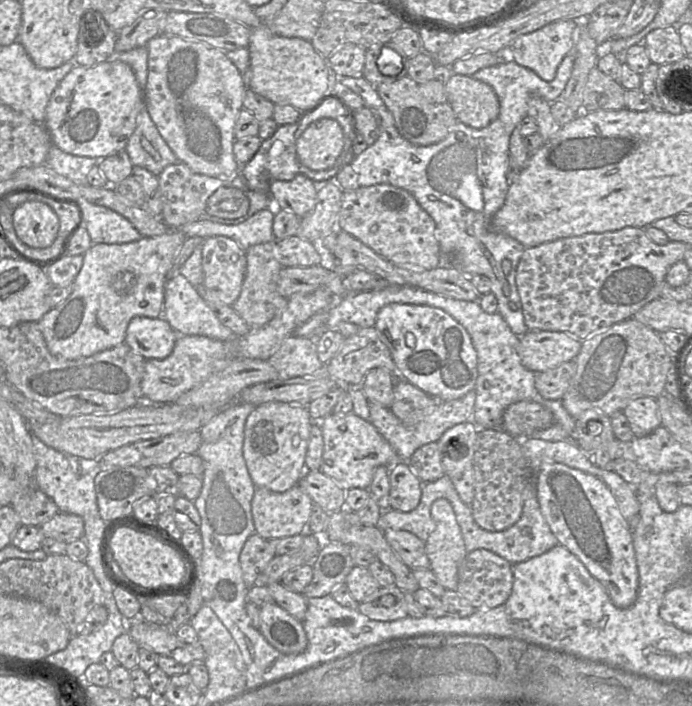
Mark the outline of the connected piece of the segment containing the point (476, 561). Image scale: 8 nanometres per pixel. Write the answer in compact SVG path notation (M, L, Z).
M477 549L468 553L458 570L456 591L475 607L494 608L504 604L512 592L513 566L491 551Z

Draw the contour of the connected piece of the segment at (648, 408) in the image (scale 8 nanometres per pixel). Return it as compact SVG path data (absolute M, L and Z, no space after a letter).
M643 397L633 400L623 410L635 437L644 437L661 426L657 399Z

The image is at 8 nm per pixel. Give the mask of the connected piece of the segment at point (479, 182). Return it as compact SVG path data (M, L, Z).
M575 46L560 63L552 81L545 81L533 70L517 64L510 59L506 52L502 55L503 60L500 63L482 68L472 75L475 79L494 89L500 104L498 117L487 127L480 129L458 121L444 139L428 146L415 145L400 134L393 114L376 88L363 76L342 76L338 77L338 80L359 94L363 98L365 106L376 115L379 121L379 137L376 142L369 145L362 153L355 155L351 162L352 168L358 175L360 187L386 183L409 191L435 222L436 238L442 253L441 267L457 268L465 275L482 274L487 276L492 283L491 293L496 296L498 301L498 313L511 331L520 338L528 331L528 328L524 321L515 278L518 263L526 247L514 238L493 229L491 219L504 204L510 185L508 179L510 136L522 120L528 116L528 100L531 96L540 96L549 103L560 98L571 76L575 60Z

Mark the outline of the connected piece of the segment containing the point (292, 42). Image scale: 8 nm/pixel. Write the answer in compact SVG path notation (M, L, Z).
M267 26L251 28L249 39L250 66L244 74L248 89L264 96L274 104L292 105L298 110L316 104L332 90L332 71L325 59L308 40L296 37L284 37L273 33Z

